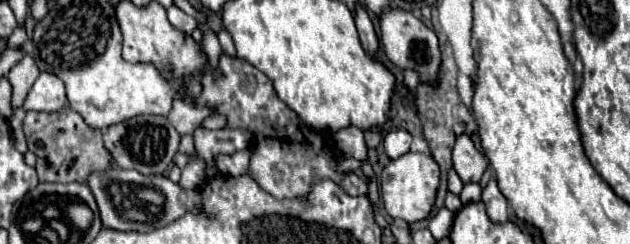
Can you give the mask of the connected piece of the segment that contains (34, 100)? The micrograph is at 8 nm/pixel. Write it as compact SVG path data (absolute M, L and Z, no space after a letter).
M42 72L28 92L24 110L60 112L66 104L68 104L68 100L66 100L66 92L64 92L64 82L50 72Z

